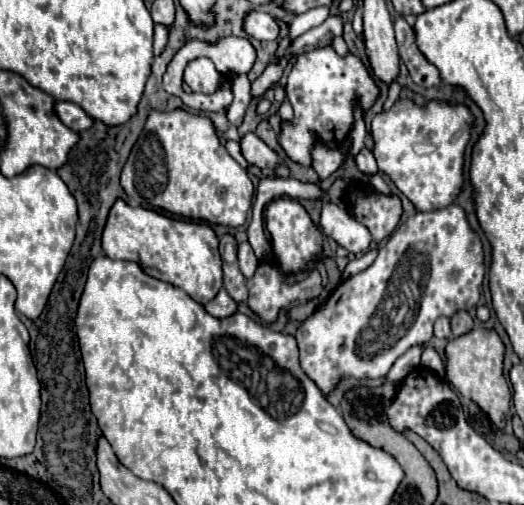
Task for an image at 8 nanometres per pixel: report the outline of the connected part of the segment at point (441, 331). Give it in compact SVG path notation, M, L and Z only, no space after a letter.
M441 316L435 322L435 336L437 338L451 338L451 326L449 326L449 318Z

